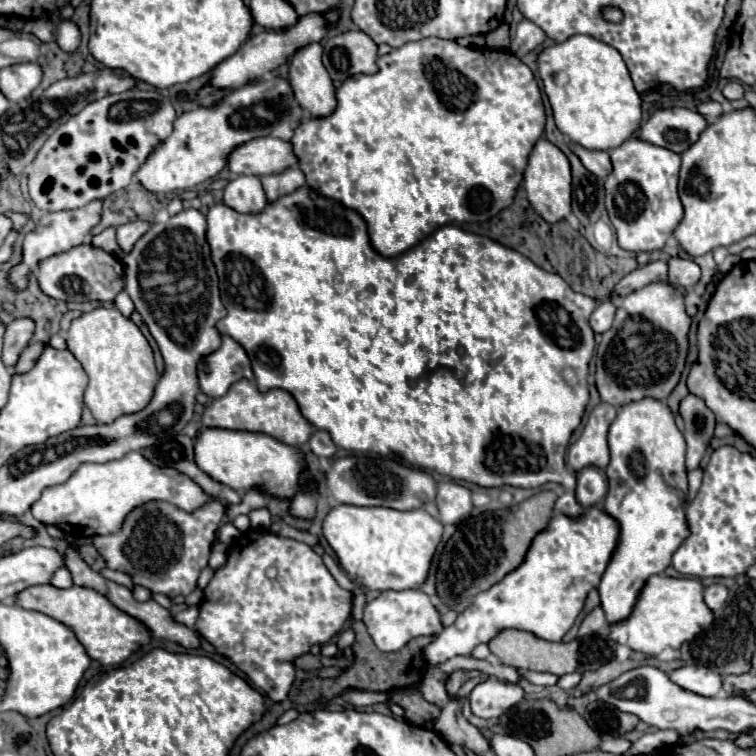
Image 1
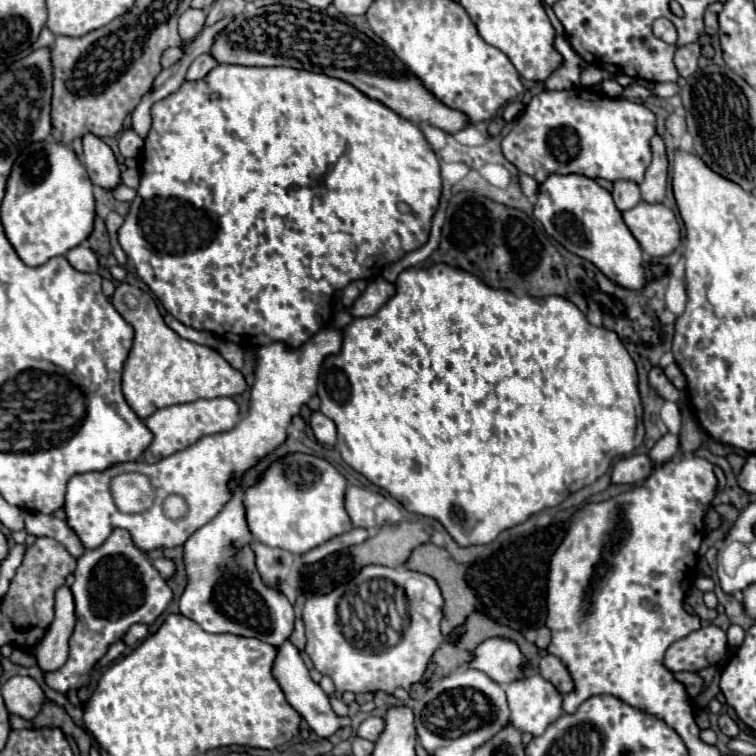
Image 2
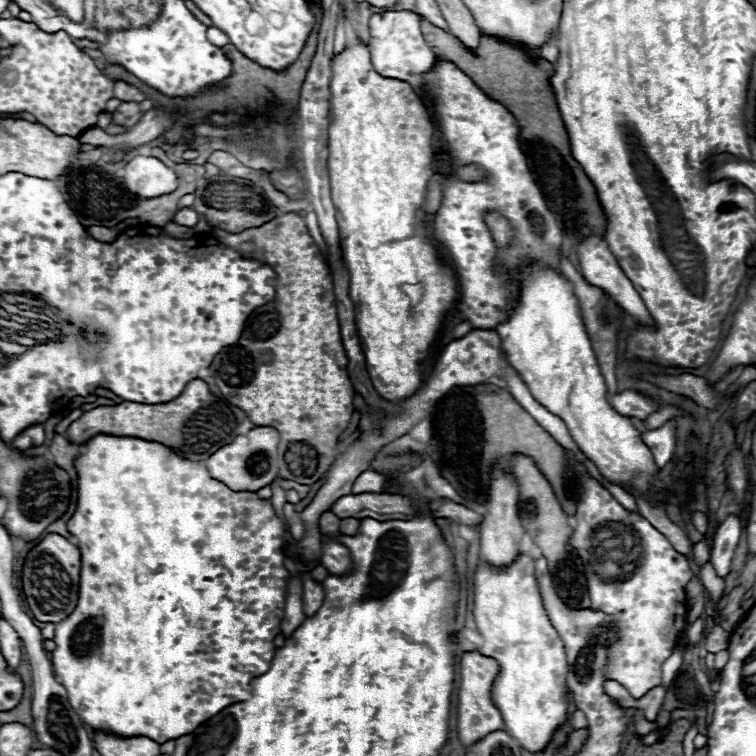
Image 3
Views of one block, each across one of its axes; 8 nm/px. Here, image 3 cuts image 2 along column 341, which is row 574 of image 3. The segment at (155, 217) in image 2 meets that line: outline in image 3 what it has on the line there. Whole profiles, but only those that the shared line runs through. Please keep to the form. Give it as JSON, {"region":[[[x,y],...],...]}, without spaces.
{"region":[[[96,434],[84,446],[82,454],[74,460],[78,474],[78,502],[72,518],[66,522],[68,532],[78,538],[78,550],[82,556],[80,568],[80,596],[76,610],[56,624],[56,650],[52,652],[54,672],[58,682],[68,690],[68,702],[76,714],[90,728],[104,728],[118,736],[146,736],[158,744],[176,740],[194,732],[202,722],[216,716],[230,704],[250,698],[250,682],[268,672],[274,654],[274,638],[280,634],[280,620],[284,618],[284,602],[288,590],[288,570],[284,564],[284,524],[276,516],[270,500],[262,500],[256,492],[236,492],[226,484],[210,478],[208,470],[200,462],[188,462],[180,458],[172,448],[146,442],[140,438],[124,438],[112,434]]]}

